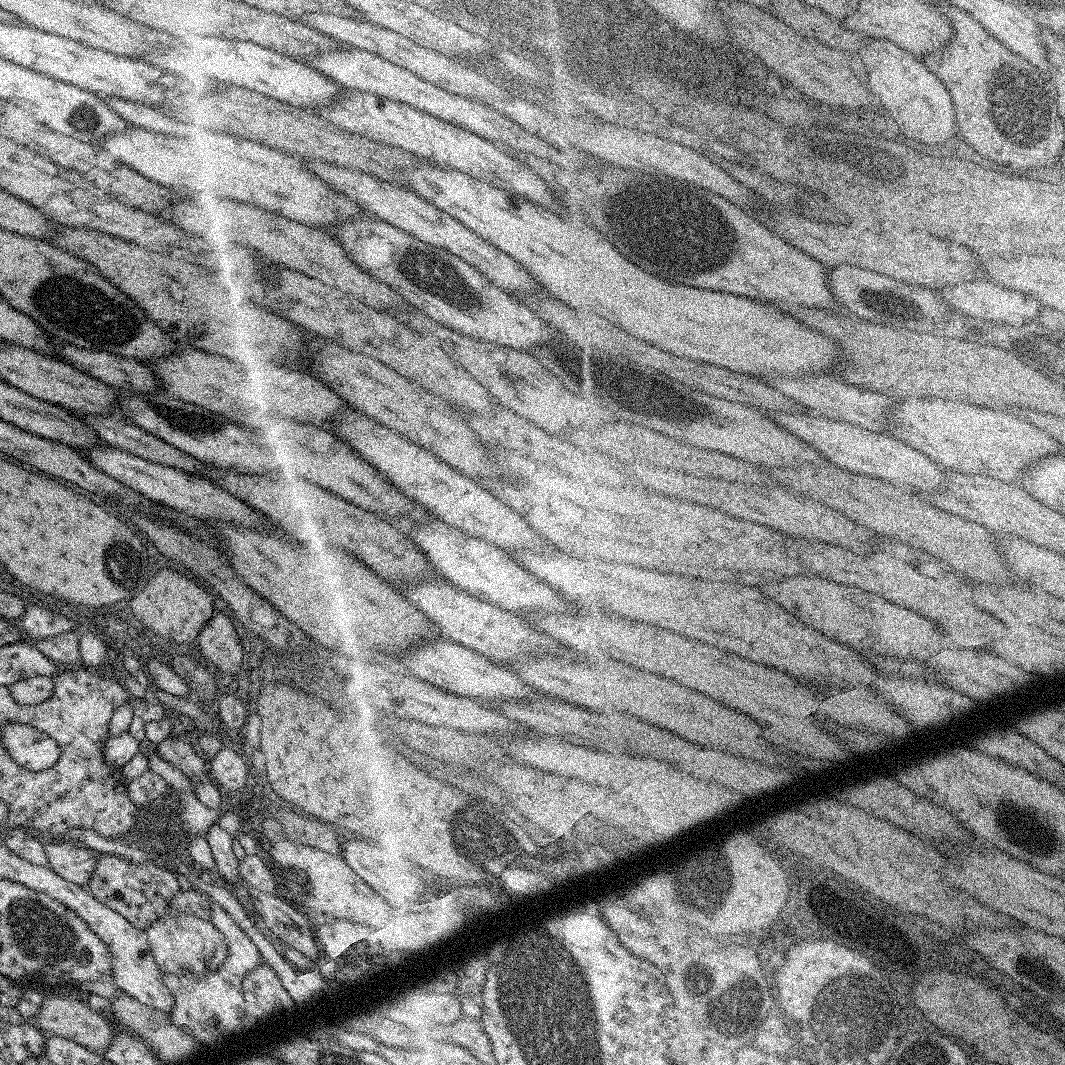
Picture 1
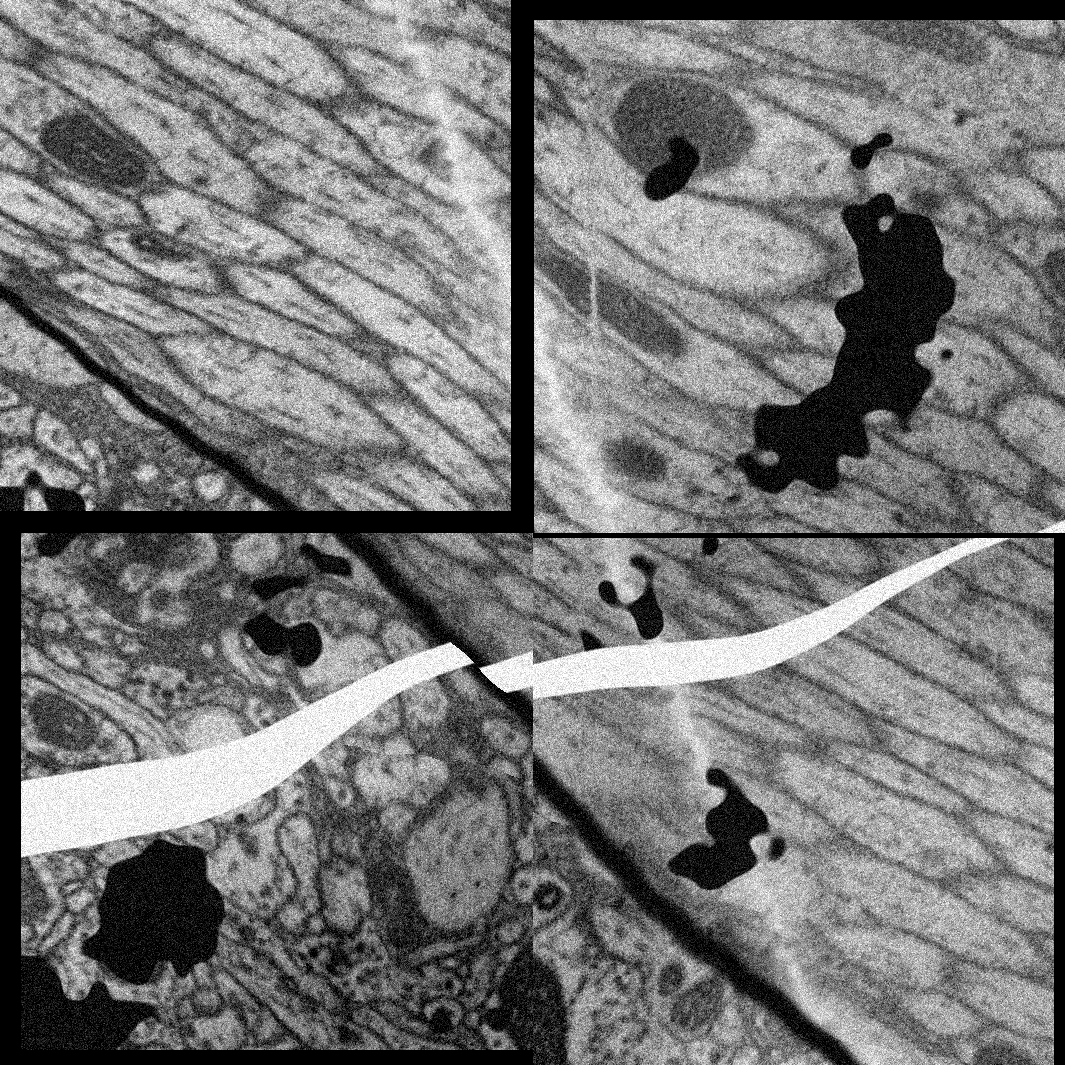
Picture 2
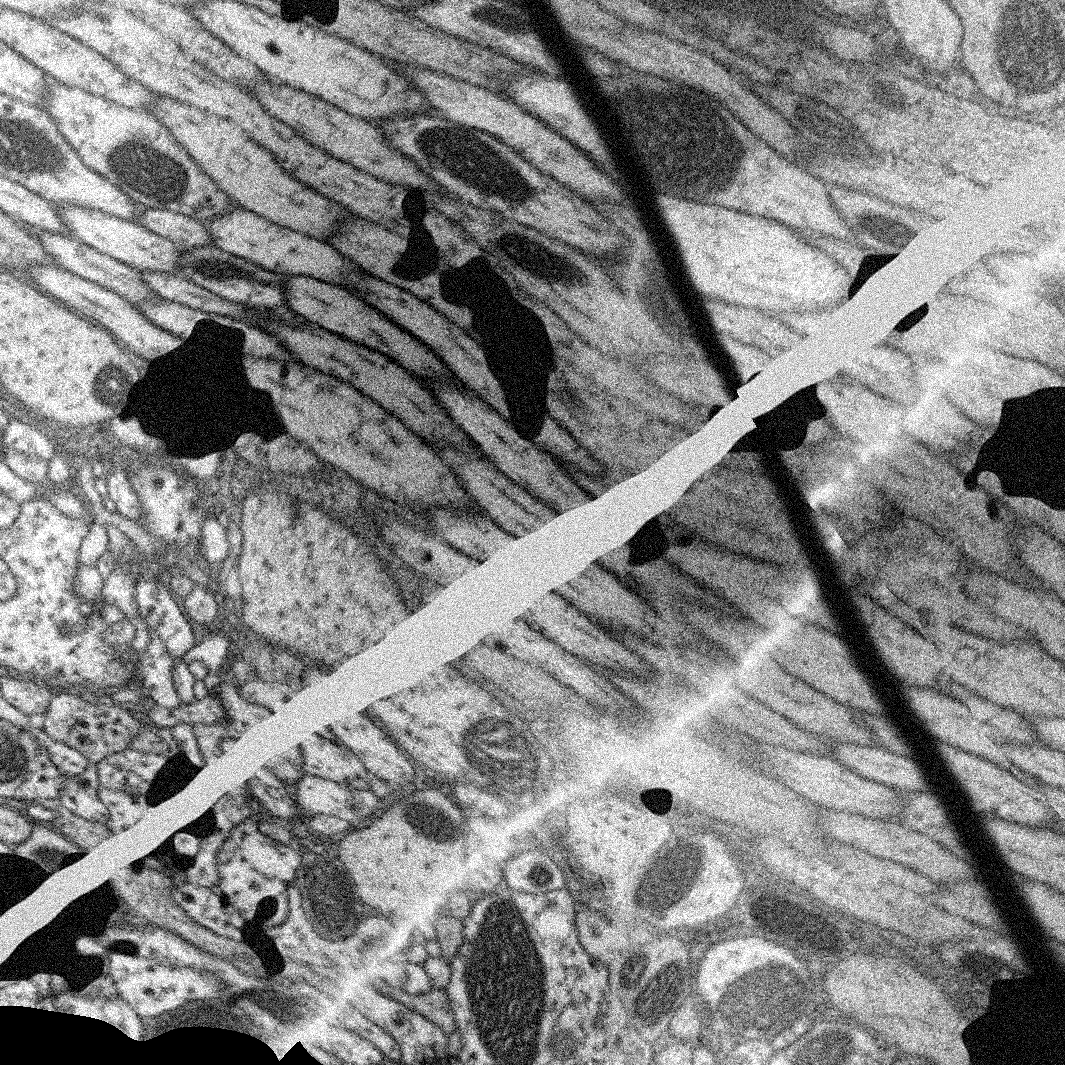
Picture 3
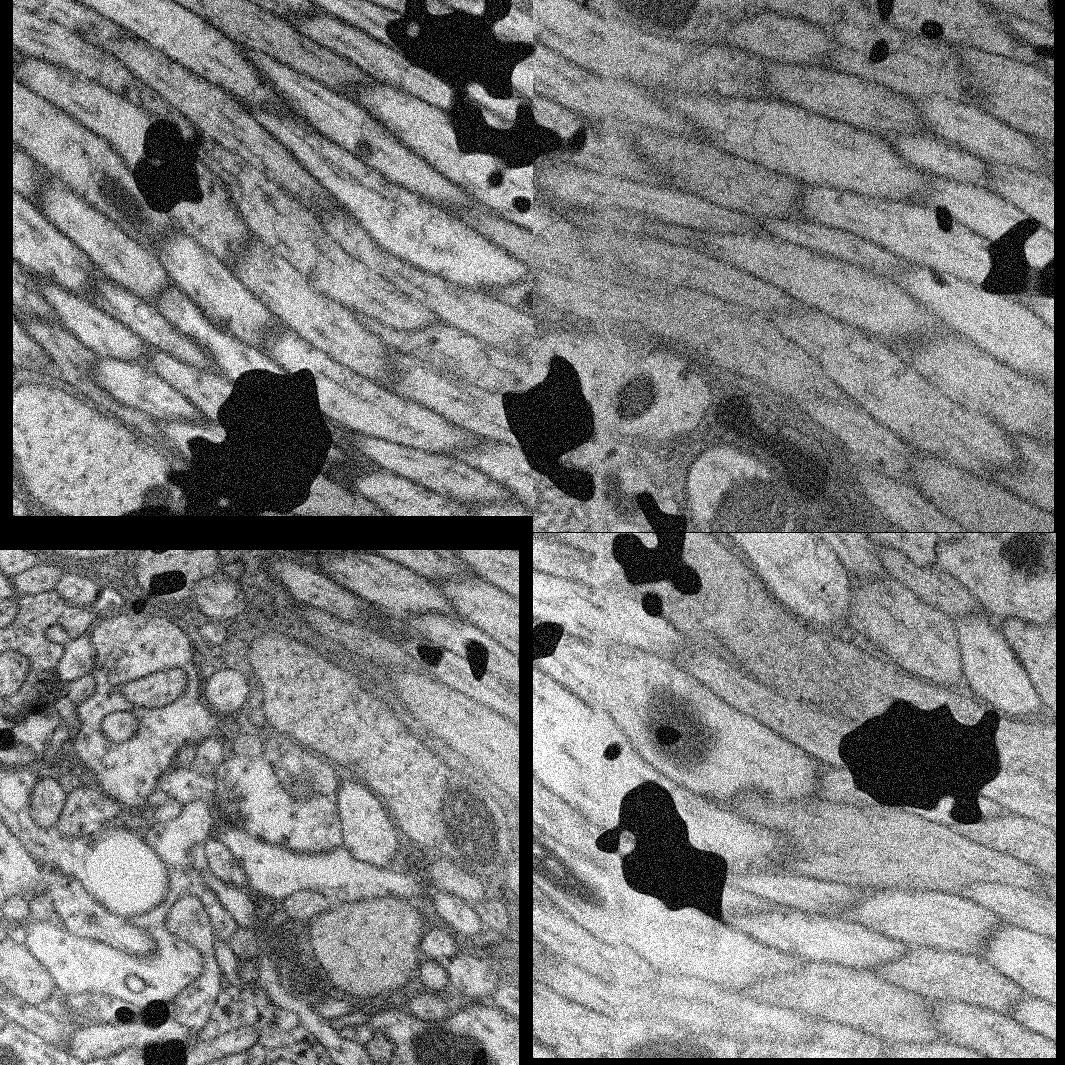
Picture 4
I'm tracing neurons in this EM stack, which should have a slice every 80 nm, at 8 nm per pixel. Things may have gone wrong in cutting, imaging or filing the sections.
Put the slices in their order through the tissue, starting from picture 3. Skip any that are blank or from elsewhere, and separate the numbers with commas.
3, 1, 2, 4

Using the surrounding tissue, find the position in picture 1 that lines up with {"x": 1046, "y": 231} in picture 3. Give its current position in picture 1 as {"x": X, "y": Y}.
{"x": 1022, "y": 261}

